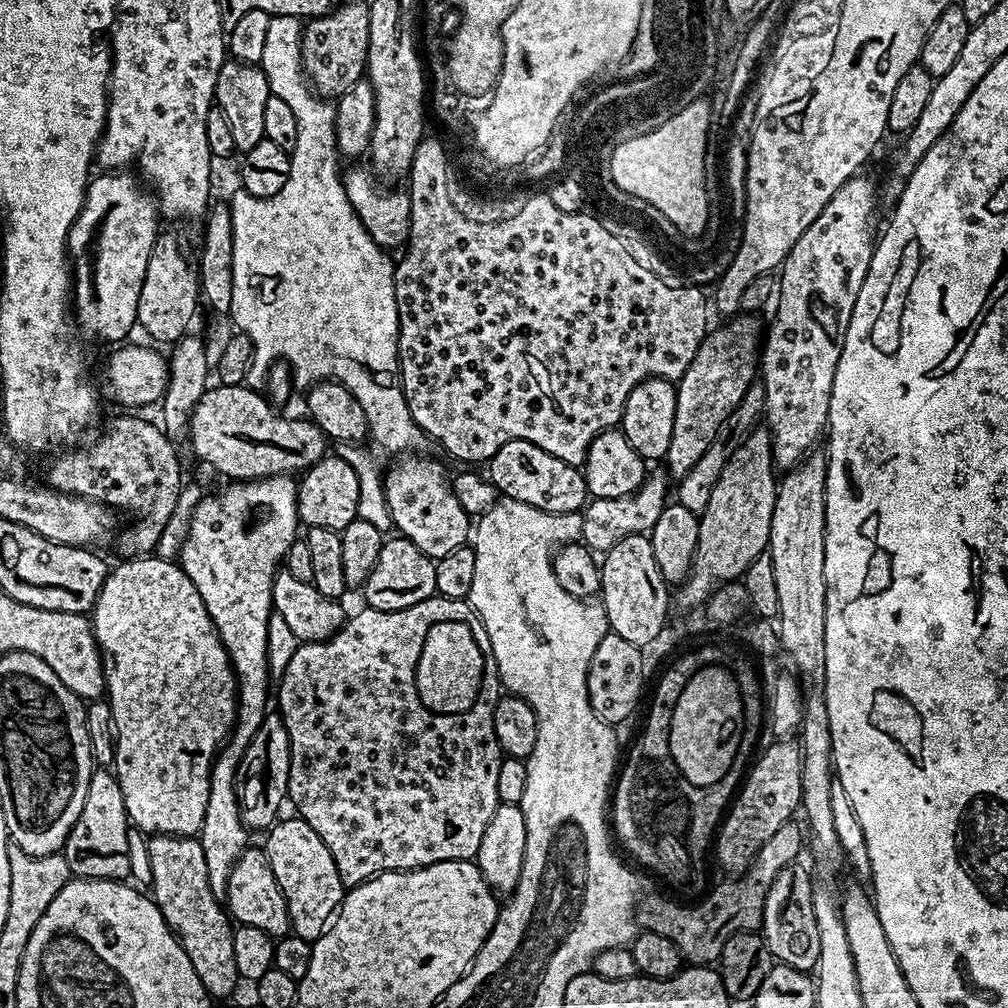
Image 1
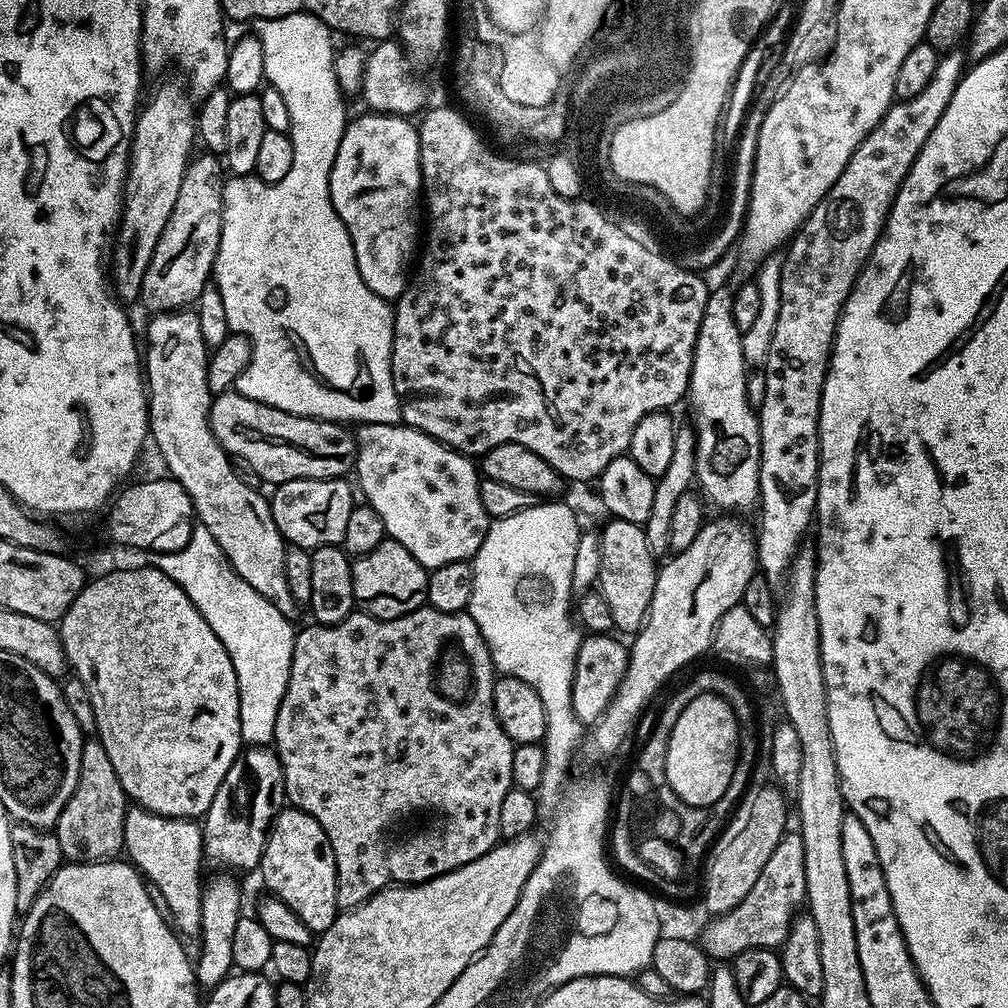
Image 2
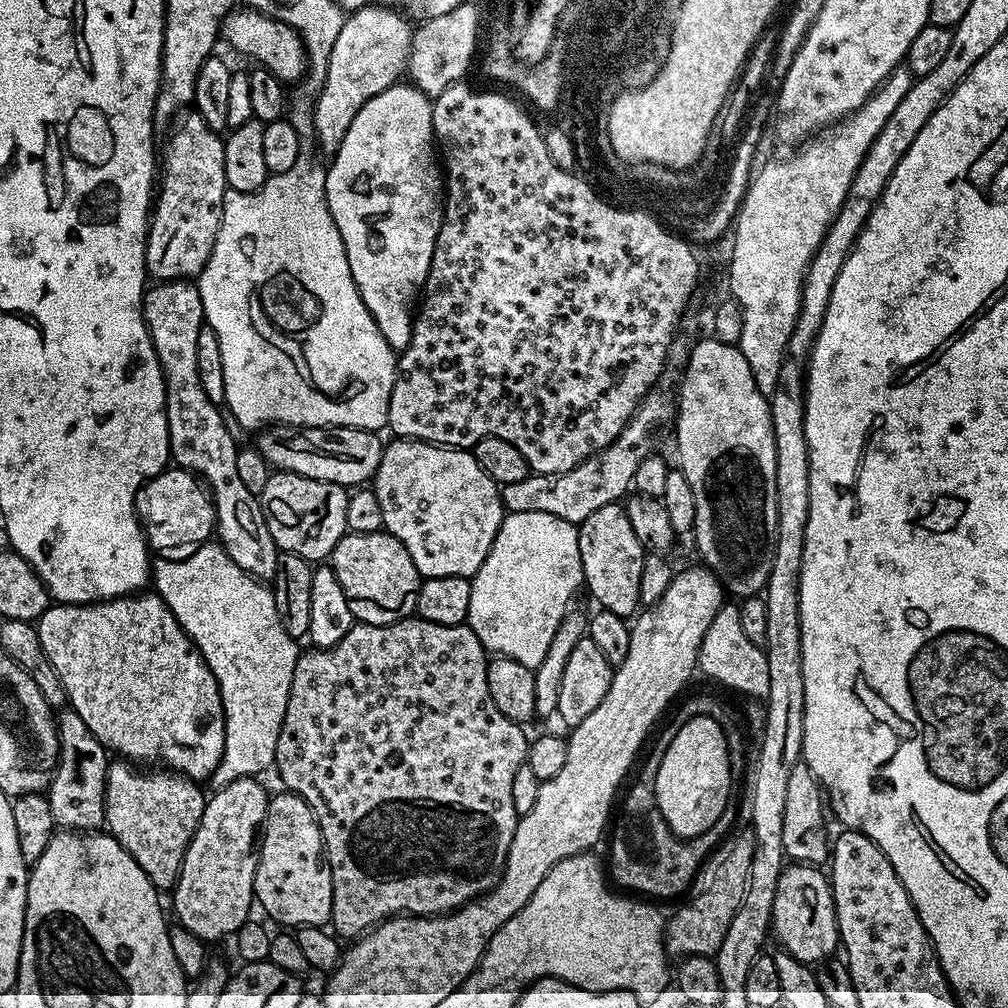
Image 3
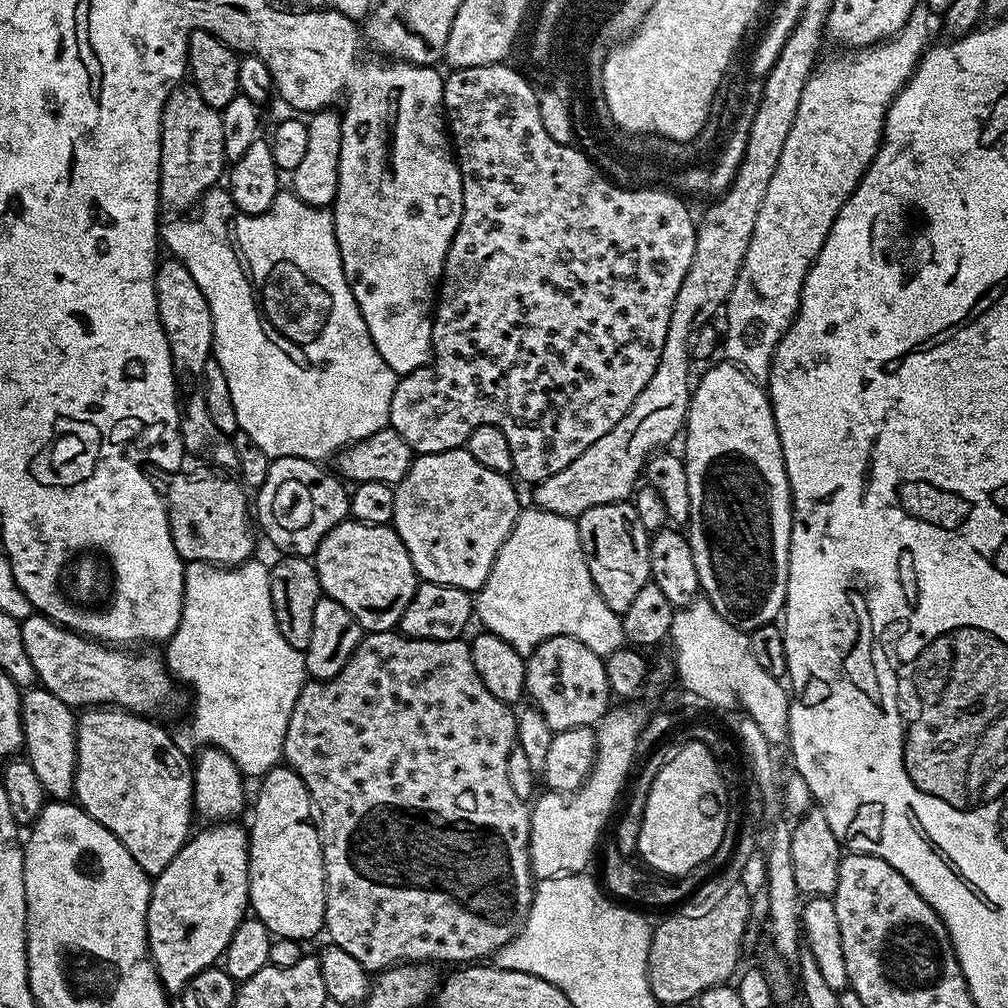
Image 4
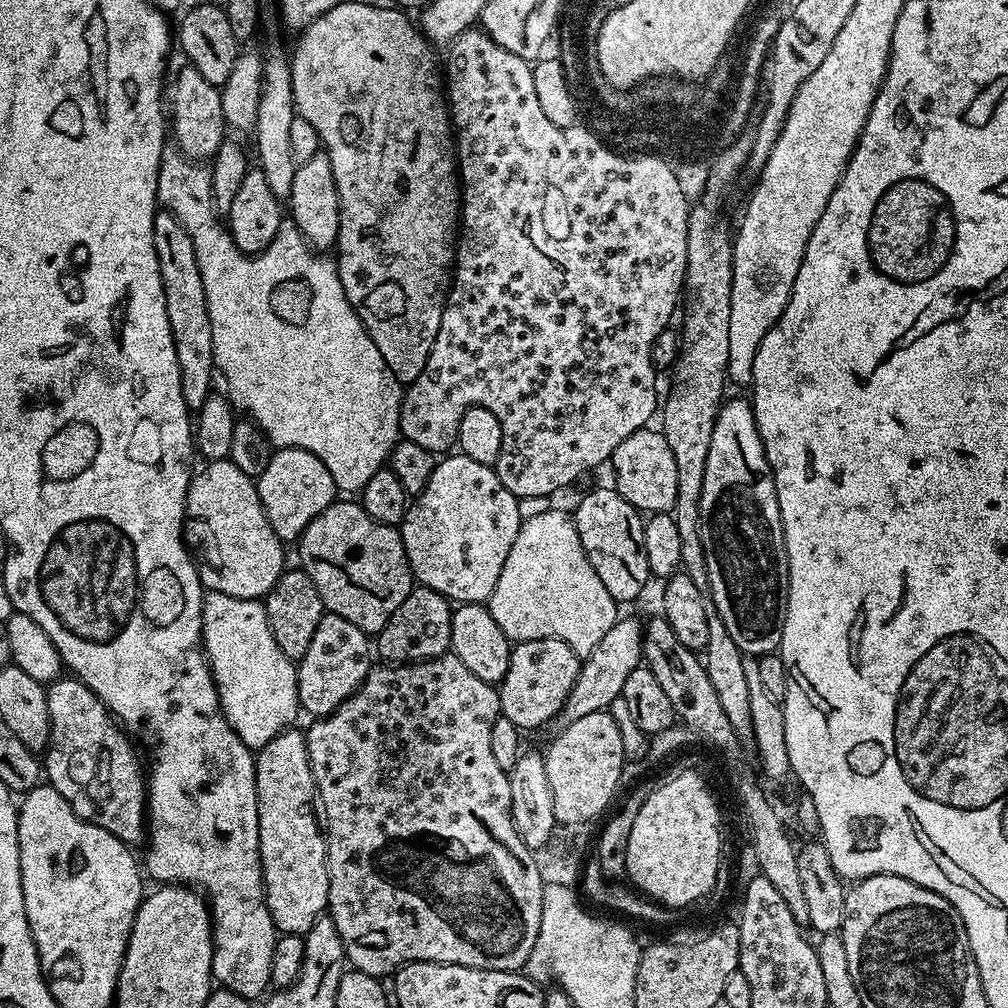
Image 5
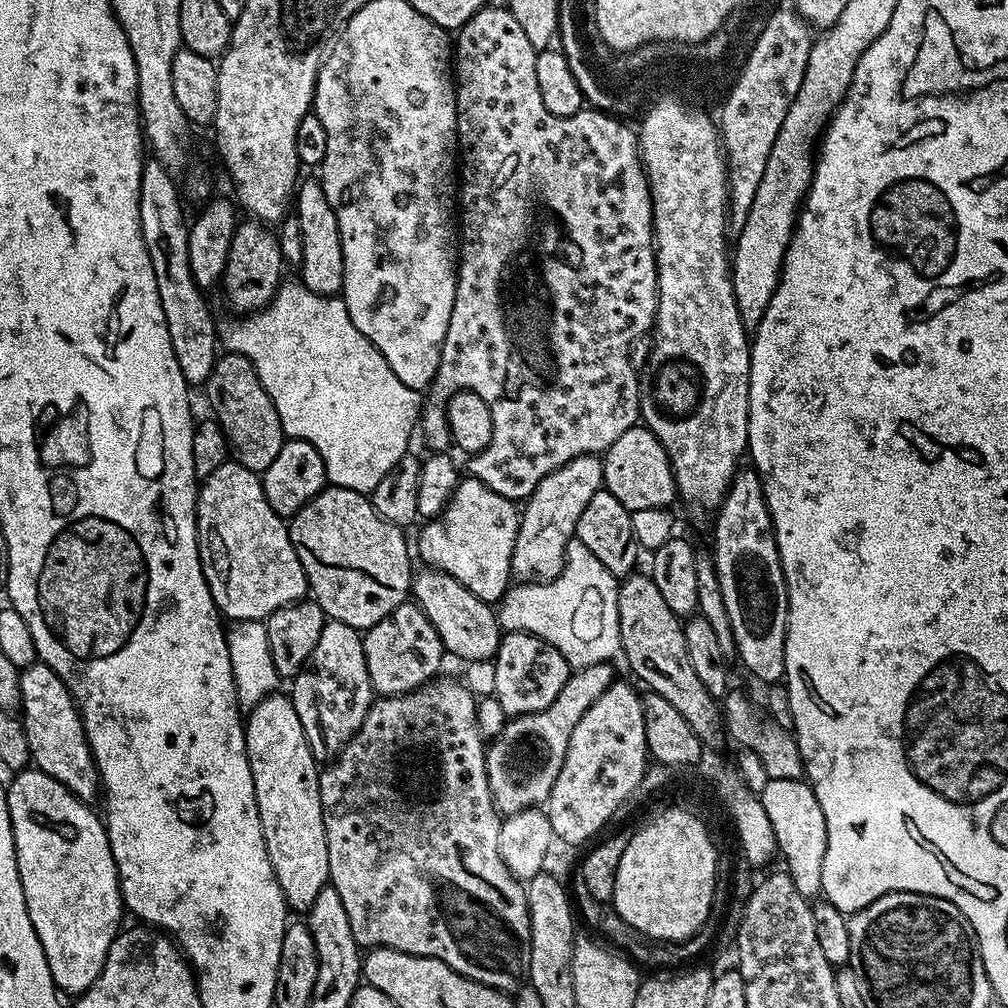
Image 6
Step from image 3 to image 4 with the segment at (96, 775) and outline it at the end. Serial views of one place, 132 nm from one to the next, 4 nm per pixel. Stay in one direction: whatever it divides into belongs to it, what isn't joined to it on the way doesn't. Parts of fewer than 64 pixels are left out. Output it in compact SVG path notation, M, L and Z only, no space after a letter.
M33 686L21 695L20 713L24 731L23 751L30 766L34 766L34 774L38 774L45 793L53 801L67 801L76 787L77 713L43 686Z

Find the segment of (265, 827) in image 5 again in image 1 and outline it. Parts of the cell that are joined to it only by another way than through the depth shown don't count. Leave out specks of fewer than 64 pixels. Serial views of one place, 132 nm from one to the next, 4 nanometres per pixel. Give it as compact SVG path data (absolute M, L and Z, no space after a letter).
M281 819L267 829L268 841L262 844L262 851L268 856L270 870L274 870L274 878L284 895L291 931L306 941L314 942L333 919L344 898L346 885L340 881L338 866L334 866L326 842L310 830L305 820L291 819Z

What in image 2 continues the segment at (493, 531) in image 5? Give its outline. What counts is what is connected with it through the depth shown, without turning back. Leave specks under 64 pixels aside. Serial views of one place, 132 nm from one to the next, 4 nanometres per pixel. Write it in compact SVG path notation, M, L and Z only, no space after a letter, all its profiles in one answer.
M401 422L399 424L361 424L359 427L355 429L354 432L355 438L356 438L356 466L354 469L354 477L356 476L355 483L358 485L360 483L360 488L362 491L364 491L364 496L366 499L367 507L372 508L375 510L375 512L378 514L378 518L382 518L382 526L384 527L385 533L391 539L396 540L401 544L402 546L406 546L406 550L410 550L410 554L414 554L414 558L416 561L419 562L419 564L427 568L429 570L433 568L437 568L438 566L446 566L446 562L458 562L459 560L467 560L471 561L472 557L475 556L476 551L478 550L478 546L482 546L482 542L486 538L486 534L488 533L488 525L490 523L490 518L486 514L486 506L482 506L482 494L480 493L480 482L482 479L481 473L478 471L477 465L473 463L469 457L465 456L462 452L456 452L452 448L447 448L442 442L438 442L433 436L427 436L422 430L418 430L417 428L409 428L407 424Z

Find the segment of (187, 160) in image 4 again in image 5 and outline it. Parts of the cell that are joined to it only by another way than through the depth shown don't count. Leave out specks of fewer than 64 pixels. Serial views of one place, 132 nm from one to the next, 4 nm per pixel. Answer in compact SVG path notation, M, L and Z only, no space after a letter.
M191 66L176 76L176 89L171 89L172 108L170 104L170 132L176 135L175 143L184 155L197 162L211 161L219 146L226 139L226 125L222 114L221 89L215 84L206 82L198 70Z

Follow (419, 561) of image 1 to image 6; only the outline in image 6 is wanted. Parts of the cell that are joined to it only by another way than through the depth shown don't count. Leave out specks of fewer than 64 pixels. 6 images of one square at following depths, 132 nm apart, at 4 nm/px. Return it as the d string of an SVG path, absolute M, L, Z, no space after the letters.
M325 486L309 504L291 517L288 533L308 579L311 599L316 601L328 620L346 622L346 626L367 630L409 599L414 567L412 556L408 553L408 540L404 537L405 529L382 519L365 493Z

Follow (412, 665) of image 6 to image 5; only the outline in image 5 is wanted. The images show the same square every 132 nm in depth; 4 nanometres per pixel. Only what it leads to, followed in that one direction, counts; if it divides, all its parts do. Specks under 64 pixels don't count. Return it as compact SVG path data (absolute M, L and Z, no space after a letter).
M413 587L402 606L390 614L390 622L386 622L375 637L374 648L379 659L389 664L416 664L419 660L432 660L445 655L452 646L453 611L453 605L445 596L438 594L438 590Z

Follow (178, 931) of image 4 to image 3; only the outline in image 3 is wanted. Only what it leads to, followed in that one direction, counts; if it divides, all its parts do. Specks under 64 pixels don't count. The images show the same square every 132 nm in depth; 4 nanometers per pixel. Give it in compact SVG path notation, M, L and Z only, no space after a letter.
M247 776L246 778L238 778L234 782L230 782L225 788L217 788L207 797L204 813L196 827L196 833L192 835L191 842L188 843L186 854L182 858L182 866L180 873L176 878L176 887L171 889L170 896L172 896L172 908L176 911L175 923L189 931L190 934L196 935L200 941L210 942L210 940L220 940L223 936L231 937L233 934L239 932L240 928L249 923L250 916L248 911L254 908L254 878L256 877L256 857L258 855L258 829L264 823L264 815L268 813L268 801L270 799L270 792L260 785L259 779Z

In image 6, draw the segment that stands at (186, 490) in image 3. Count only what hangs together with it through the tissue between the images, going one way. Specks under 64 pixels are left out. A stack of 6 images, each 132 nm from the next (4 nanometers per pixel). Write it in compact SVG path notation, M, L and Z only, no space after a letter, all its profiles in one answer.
M228 459L214 474L203 477L196 494L196 541L200 547L200 565L216 607L229 621L267 621L274 610L295 604L309 595L308 579L290 542L285 517L276 513L264 493L264 481L255 472Z

